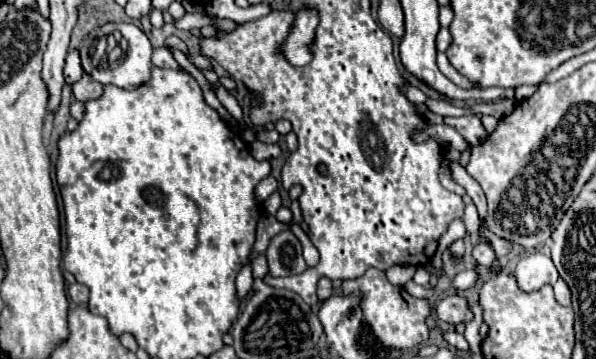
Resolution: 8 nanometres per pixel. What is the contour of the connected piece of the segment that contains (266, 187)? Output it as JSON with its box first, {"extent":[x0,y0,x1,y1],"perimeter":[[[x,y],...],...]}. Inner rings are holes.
{"extent":[256,175,278,201],"perimeter":[[[268,175],[268,177],[262,179],[260,185],[256,187],[256,197],[258,197],[260,201],[264,201],[272,191],[276,191],[276,187],[278,187],[278,181],[276,181],[272,175]]]}

